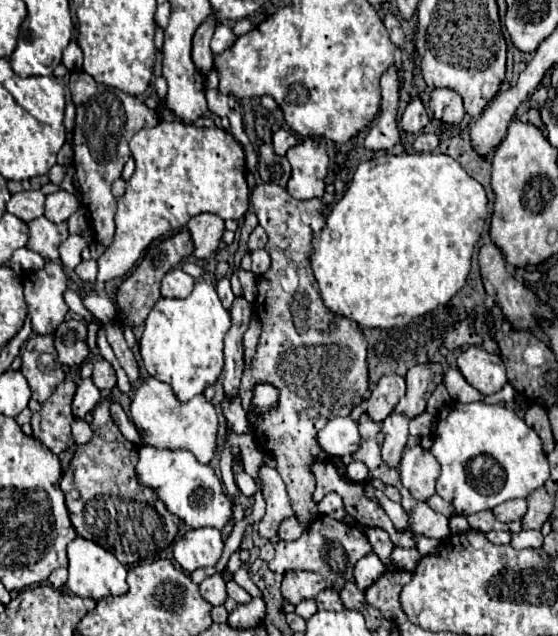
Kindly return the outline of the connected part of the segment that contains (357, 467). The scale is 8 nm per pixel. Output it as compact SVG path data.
M351 462L349 466L347 466L347 476L353 480L353 482L367 482L369 478L367 478L367 468L365 468L365 464L363 462Z

